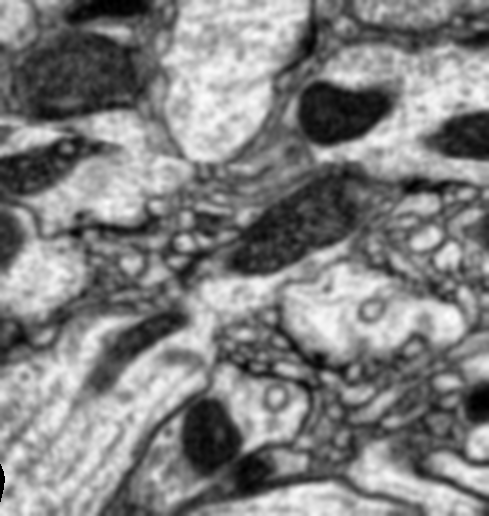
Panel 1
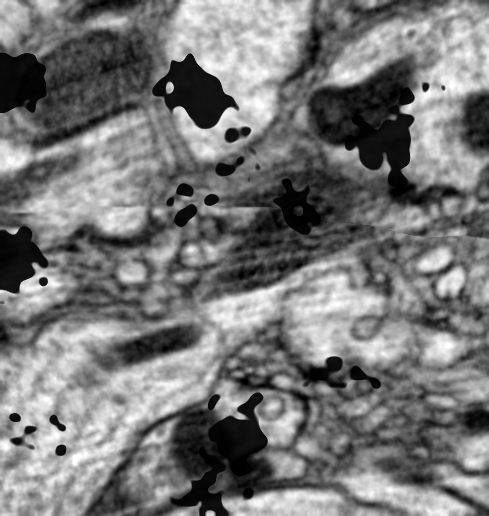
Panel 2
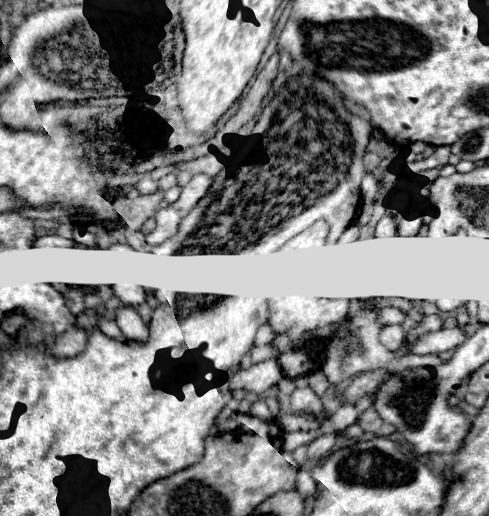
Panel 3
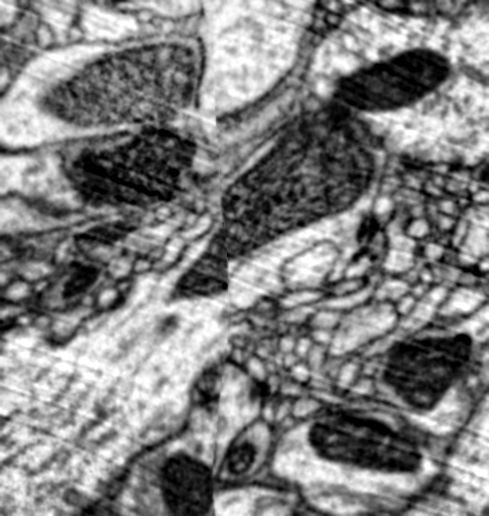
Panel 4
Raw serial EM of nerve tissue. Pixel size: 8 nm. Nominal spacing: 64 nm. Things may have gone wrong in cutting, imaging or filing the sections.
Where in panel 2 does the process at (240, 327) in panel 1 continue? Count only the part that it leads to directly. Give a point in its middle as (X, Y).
(252, 351)

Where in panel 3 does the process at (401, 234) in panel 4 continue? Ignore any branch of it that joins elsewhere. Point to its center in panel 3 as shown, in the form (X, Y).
(385, 229)

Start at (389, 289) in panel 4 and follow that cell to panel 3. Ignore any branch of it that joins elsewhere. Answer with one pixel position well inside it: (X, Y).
(389, 316)

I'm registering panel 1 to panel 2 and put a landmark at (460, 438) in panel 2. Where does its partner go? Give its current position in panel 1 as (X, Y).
(462, 424)

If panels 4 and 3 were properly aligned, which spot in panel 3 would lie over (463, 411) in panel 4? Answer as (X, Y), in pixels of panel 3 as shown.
(452, 428)

